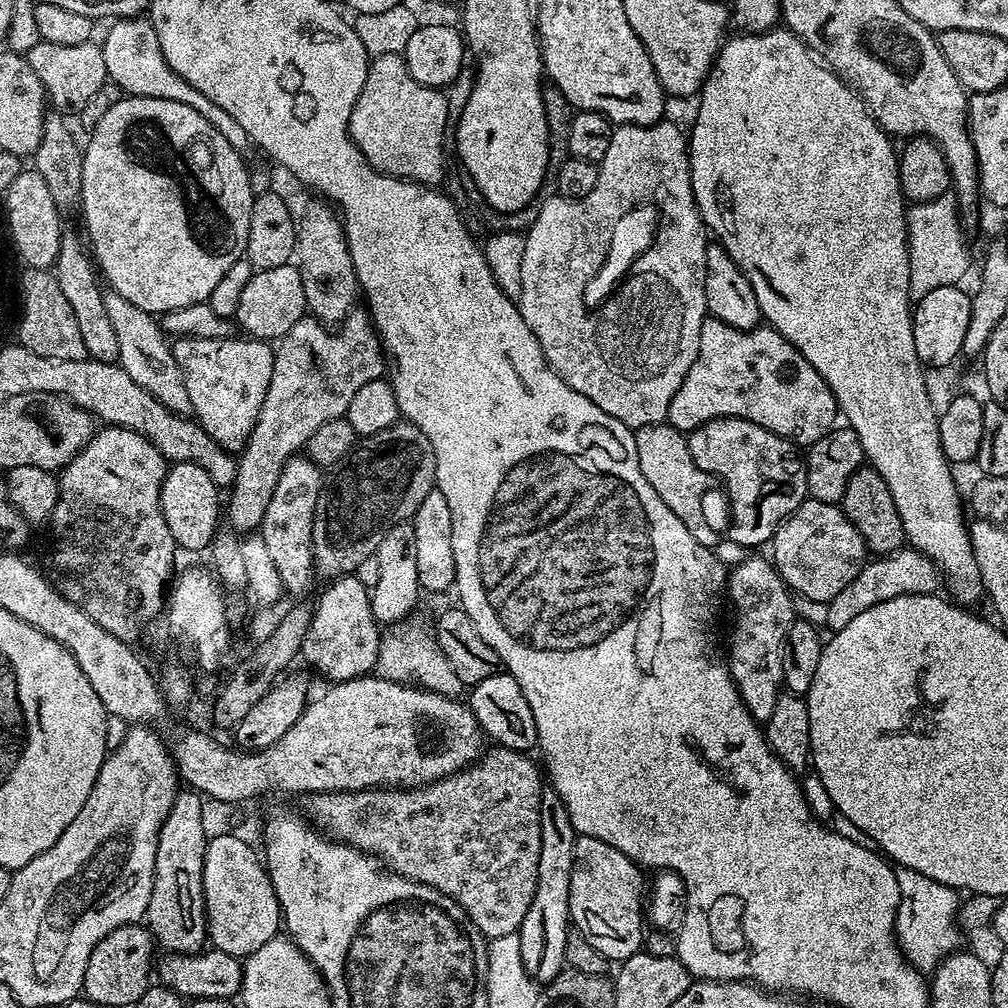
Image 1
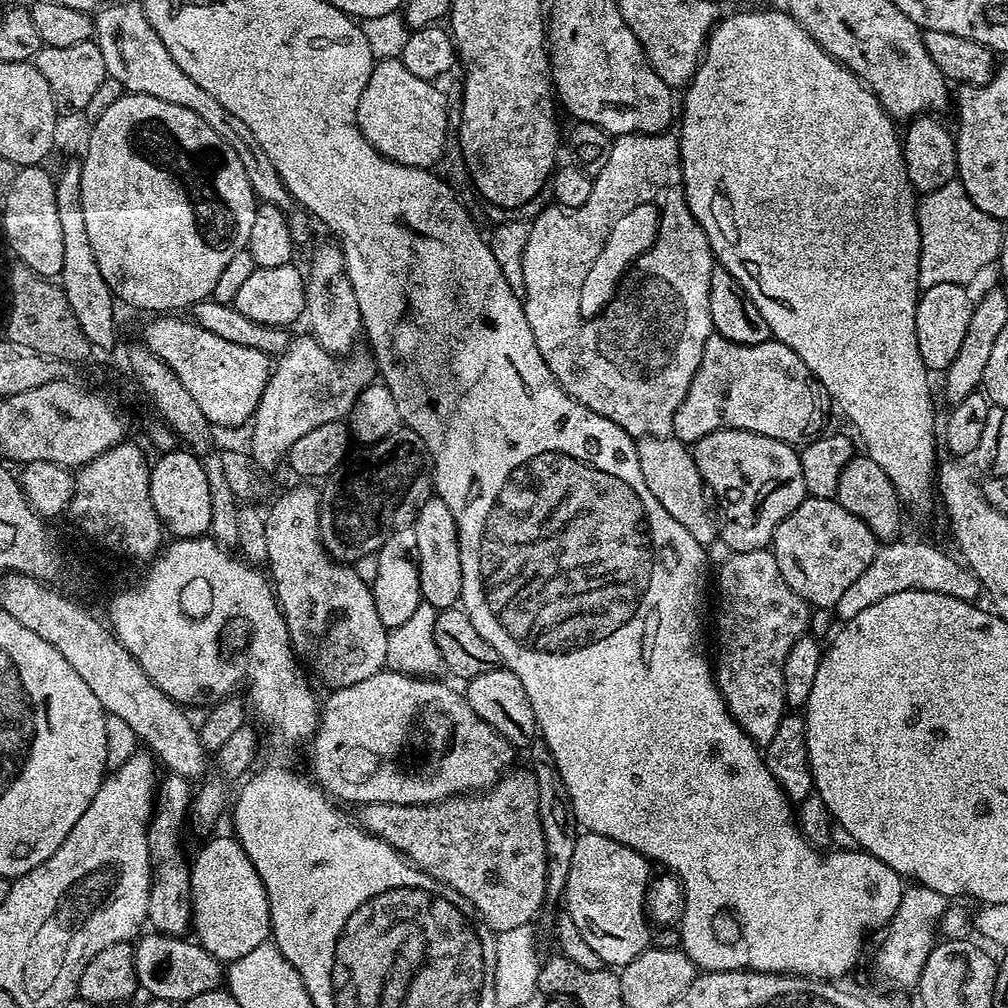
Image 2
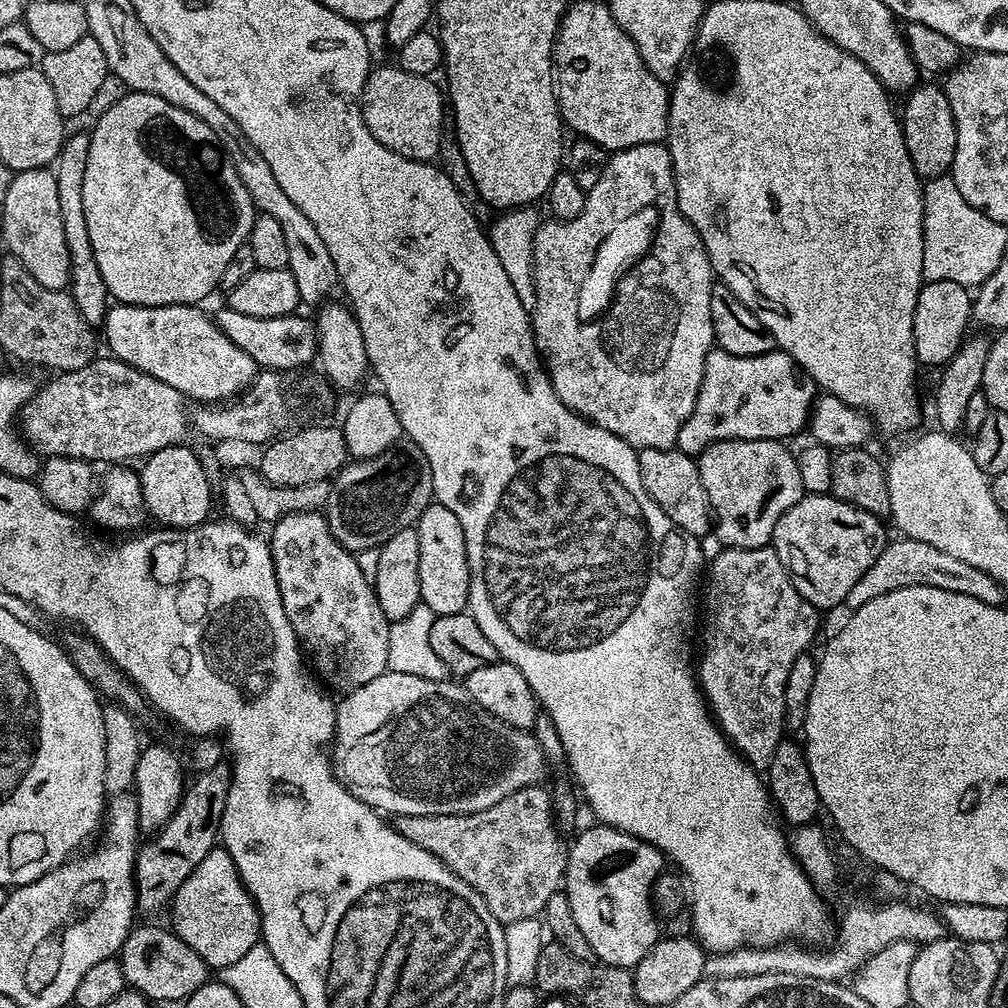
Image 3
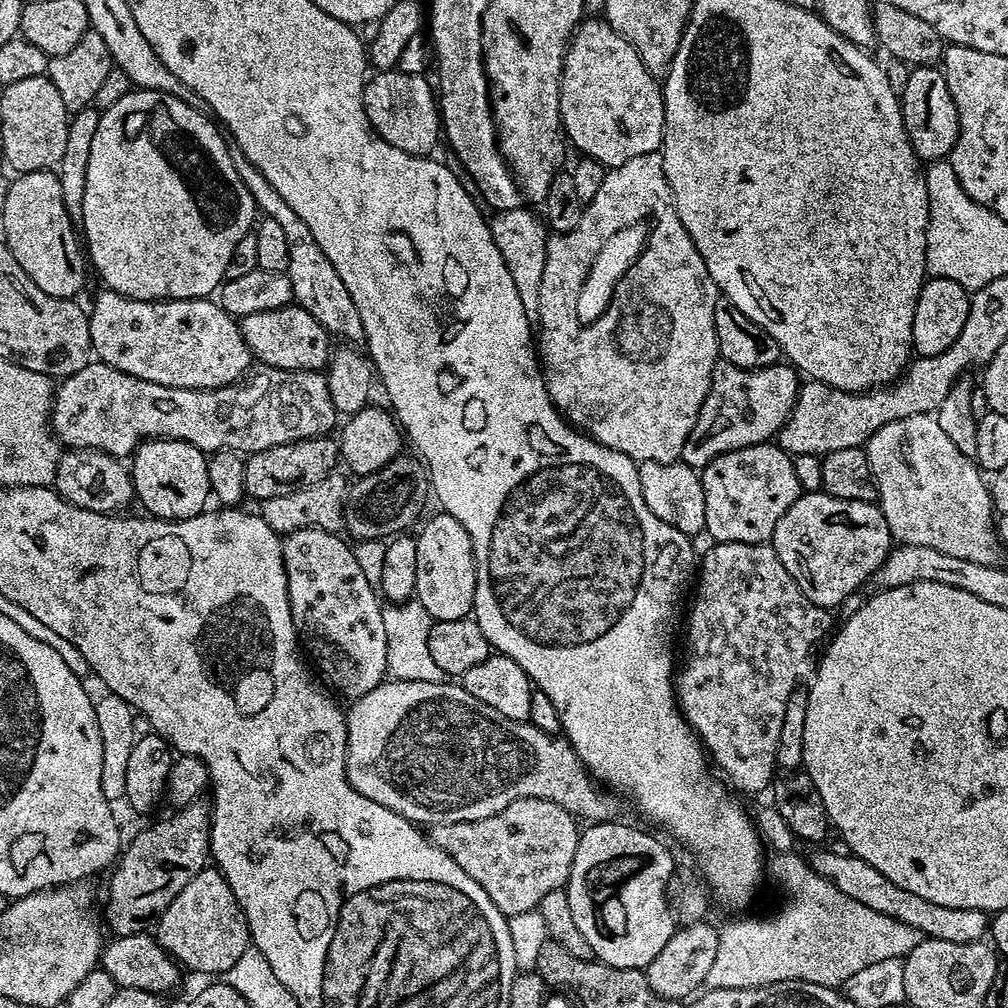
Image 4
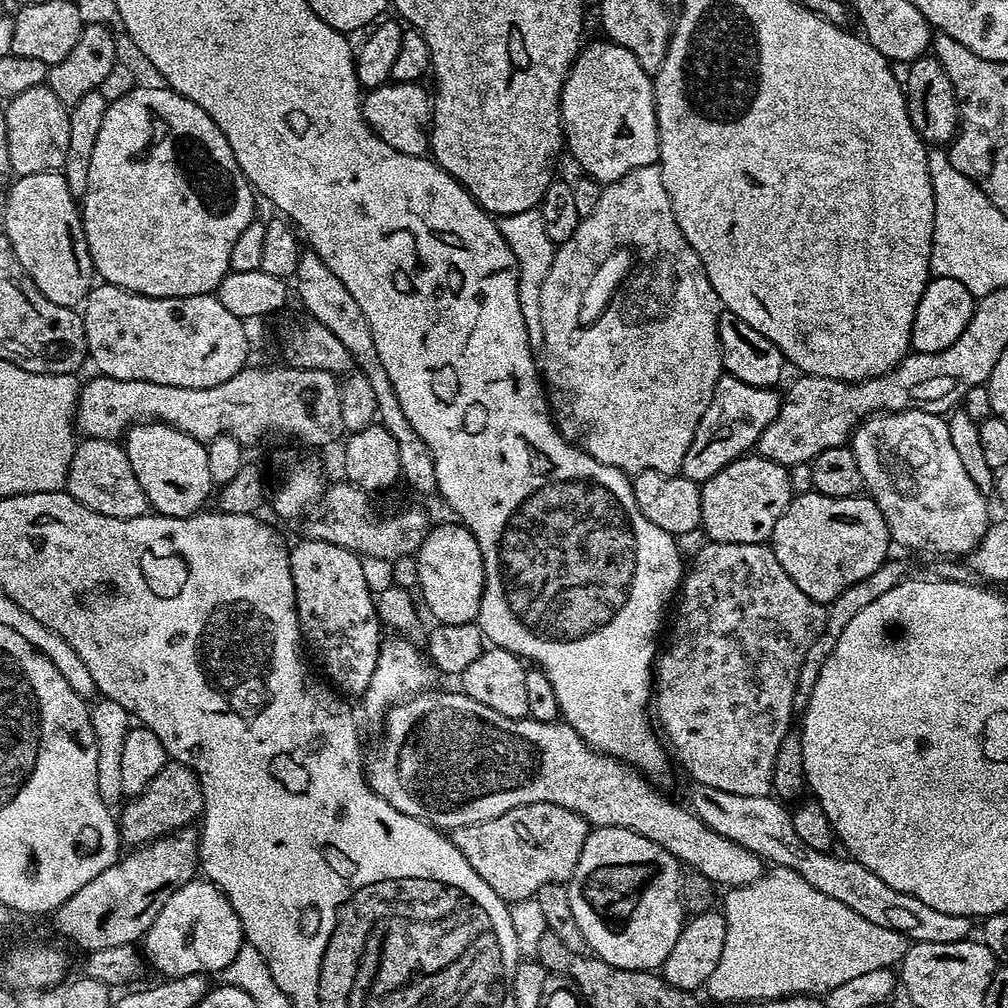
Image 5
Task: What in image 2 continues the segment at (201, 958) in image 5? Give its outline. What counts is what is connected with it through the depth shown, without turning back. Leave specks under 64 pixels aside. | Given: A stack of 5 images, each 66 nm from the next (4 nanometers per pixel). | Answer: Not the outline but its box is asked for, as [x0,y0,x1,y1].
[190,834,272,962]

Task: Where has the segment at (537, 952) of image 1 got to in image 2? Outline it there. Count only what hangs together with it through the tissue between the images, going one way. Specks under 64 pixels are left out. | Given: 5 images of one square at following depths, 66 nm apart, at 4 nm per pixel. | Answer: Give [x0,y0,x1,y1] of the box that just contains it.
[530,742,578,898]

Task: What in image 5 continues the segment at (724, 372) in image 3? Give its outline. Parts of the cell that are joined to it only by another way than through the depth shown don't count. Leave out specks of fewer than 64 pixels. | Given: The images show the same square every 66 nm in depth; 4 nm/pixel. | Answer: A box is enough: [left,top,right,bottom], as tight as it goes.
[680,374,782,482]

